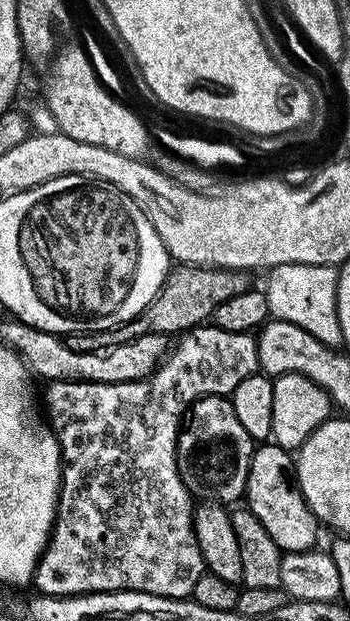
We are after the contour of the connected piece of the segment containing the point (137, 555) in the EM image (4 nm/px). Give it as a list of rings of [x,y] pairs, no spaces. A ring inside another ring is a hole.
[[[201,324],[187,330],[173,343],[172,349],[162,359],[157,370],[144,378],[140,382],[117,382],[116,384],[100,384],[99,382],[52,382],[45,388],[46,390],[46,410],[44,406],[44,414],[48,419],[48,425],[54,431],[54,435],[58,437],[58,447],[62,450],[62,485],[58,491],[58,508],[54,516],[54,528],[50,531],[50,542],[46,546],[46,551],[42,554],[42,559],[38,562],[37,568],[34,570],[33,589],[39,595],[49,596],[51,598],[71,598],[73,594],[103,594],[104,592],[112,592],[113,590],[135,590],[136,592],[148,592],[152,596],[164,596],[165,598],[190,598],[196,588],[196,580],[200,580],[200,576],[204,573],[202,565],[202,553],[196,544],[196,536],[194,535],[194,506],[192,505],[192,495],[186,486],[180,480],[180,472],[178,471],[178,433],[182,431],[184,419],[187,417],[188,411],[199,398],[207,398],[210,394],[219,396],[229,396],[236,388],[236,384],[240,384],[240,380],[248,380],[248,376],[259,373],[258,364],[258,340],[253,333],[241,334],[240,332],[224,332],[224,328],[213,324]]]

